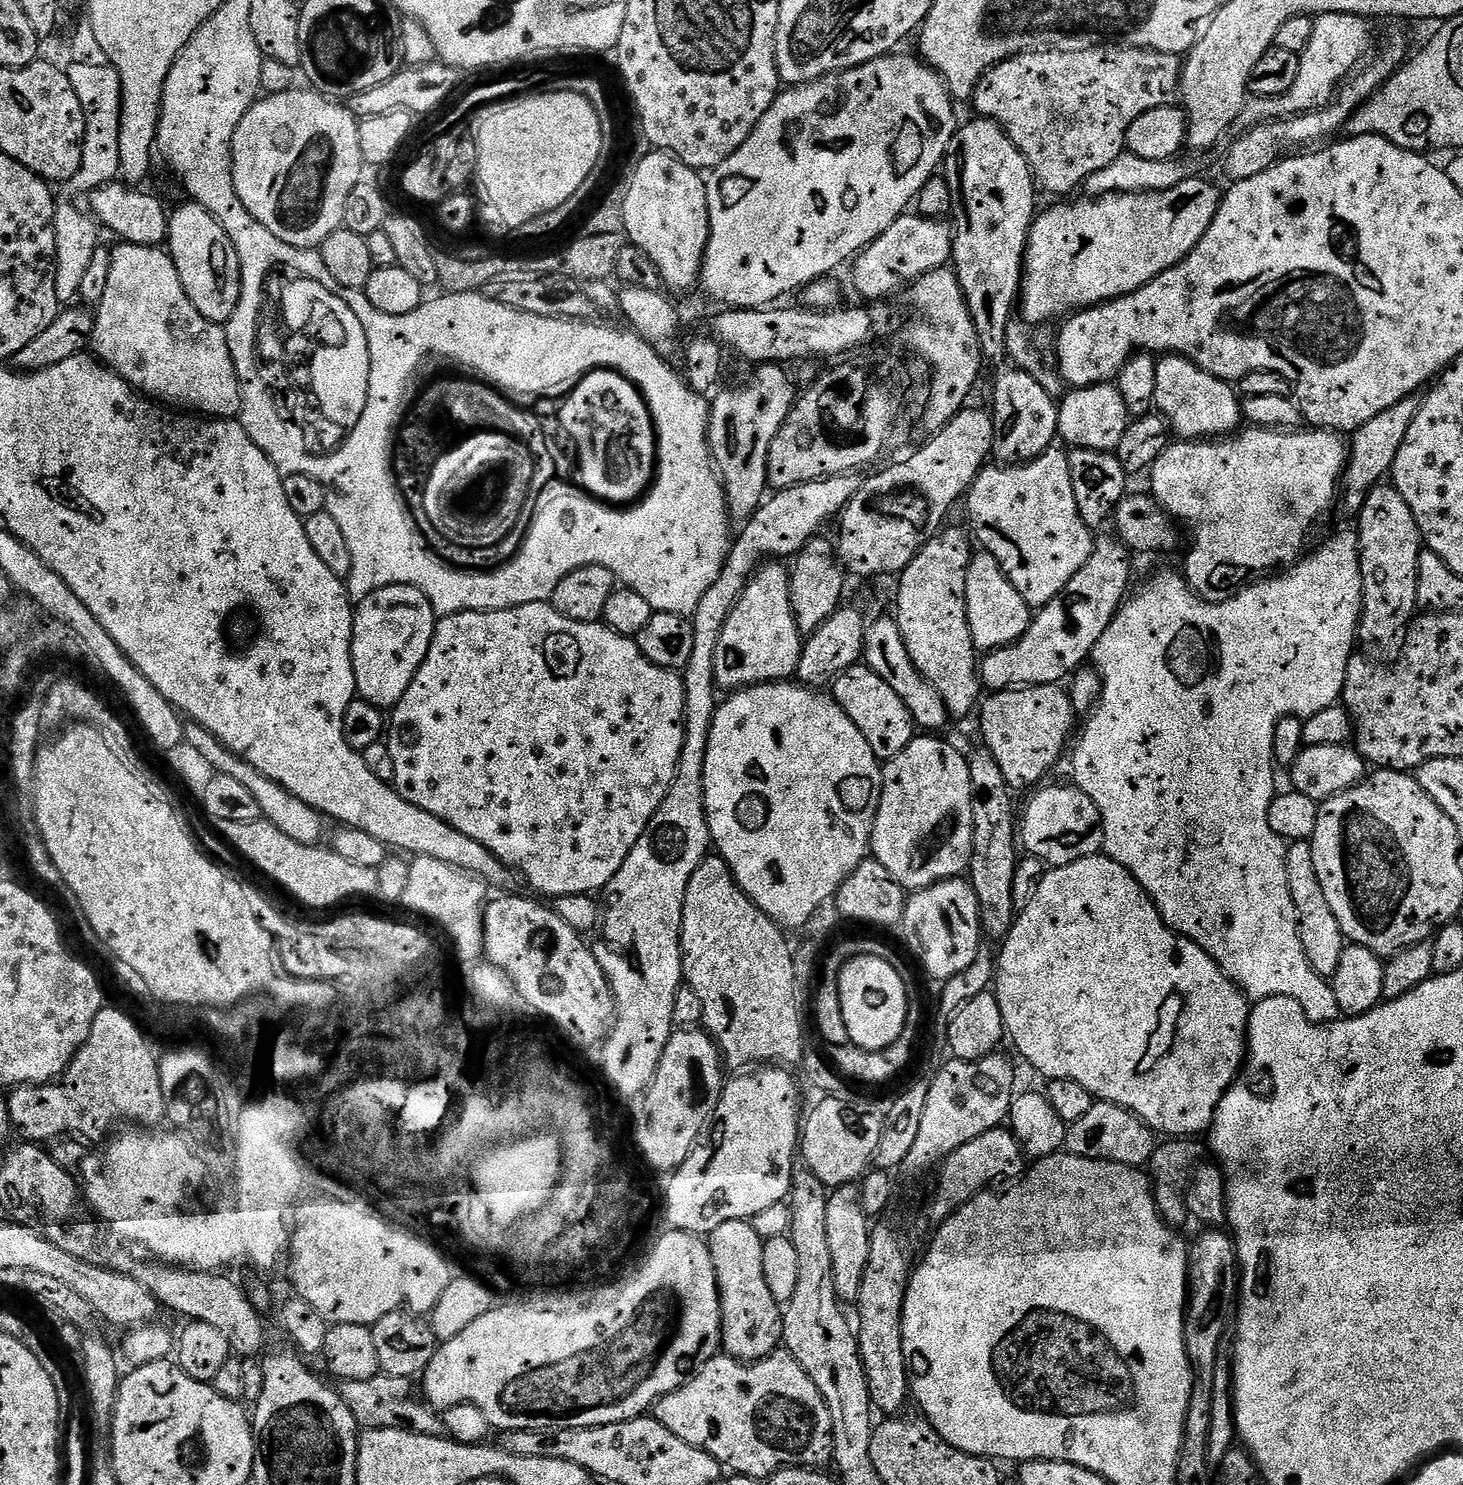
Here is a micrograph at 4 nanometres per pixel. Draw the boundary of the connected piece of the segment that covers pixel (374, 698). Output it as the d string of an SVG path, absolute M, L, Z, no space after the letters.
M395 584L374 590L355 605L352 618L352 669L359 699L391 710L406 694L434 638L438 617L431 602L414 586Z

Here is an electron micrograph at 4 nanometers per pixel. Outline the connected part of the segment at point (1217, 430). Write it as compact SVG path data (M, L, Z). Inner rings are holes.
M1168 354L1156 365L1158 386L1154 408L1181 441L1204 442L1235 433L1242 424L1242 400L1231 383L1201 370L1184 356Z

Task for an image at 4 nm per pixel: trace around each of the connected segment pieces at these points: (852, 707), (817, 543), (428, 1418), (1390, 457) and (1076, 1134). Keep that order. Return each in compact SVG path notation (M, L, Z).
M866 666L846 670L832 685L830 695L842 706L850 722L854 722L854 726L862 730L862 738L870 742L870 750L874 750L881 762L894 759L898 754L902 754L902 750L906 750L906 746L910 746L914 738L910 710L906 710L906 702L902 702L902 698L898 698L898 694L894 694L894 690L890 690L890 686L886 686L886 682L882 682L882 678L874 674L874 670Z
M824 534L813 536L802 551L797 552L790 564L788 585L792 613L798 622L798 630L802 634L811 634L819 630L836 612L840 611L844 596L845 569L842 567L837 549Z
M385 1376L366 1378L366 1382L343 1381L339 1385L340 1397L350 1406L350 1414L354 1414L357 1425L361 1429L371 1430L406 1430L423 1436L439 1436L444 1432L444 1422L441 1413L431 1404L422 1399L417 1385L412 1380Z
M1415 395L1407 396L1402 402L1390 406L1390 410L1382 410L1382 414L1370 418L1370 422L1351 433L1348 463L1342 477L1342 504L1344 500L1346 511L1359 513L1368 493L1383 481L1380 480L1383 476L1385 479L1391 473L1394 458L1398 458L1398 450L1406 438L1406 432L1410 430L1410 424L1420 410L1421 401L1416 399Z
M1096 1102L1086 1113L1086 1118L1082 1118L1082 1122L1069 1127L1066 1150L1078 1158L1105 1160L1111 1164L1125 1164L1127 1168L1139 1169L1147 1165L1157 1143L1157 1133L1143 1124L1139 1116L1117 1104Z

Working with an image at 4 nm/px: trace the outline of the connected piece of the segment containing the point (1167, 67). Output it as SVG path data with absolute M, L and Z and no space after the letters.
M1111 46L1112 48L1084 48L1081 52L1032 52L1025 50L1019 56L1011 56L1009 60L1003 60L1000 64L995 64L977 83L976 91L970 97L970 104L976 107L975 115L985 120L992 120L1004 133L1018 146L1022 158L1032 171L1033 181L1041 193L1053 192L1056 198L1064 198L1067 192L1072 192L1076 187L1083 185L1098 170L1106 170L1114 158L1118 158L1124 151L1128 143L1128 131L1142 114L1146 114L1155 108L1167 108L1177 99L1180 86L1180 73L1182 71L1182 60L1180 56L1171 56L1165 52L1154 52L1147 48L1130 48L1127 46Z

